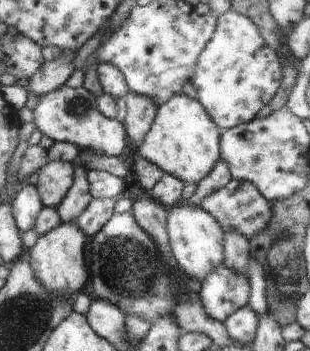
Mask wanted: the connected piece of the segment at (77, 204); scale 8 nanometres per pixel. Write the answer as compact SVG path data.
M77 163L73 174L73 185L66 193L65 199L58 205L58 216L64 224L77 222L78 217L90 204L90 185L87 181L87 169Z

